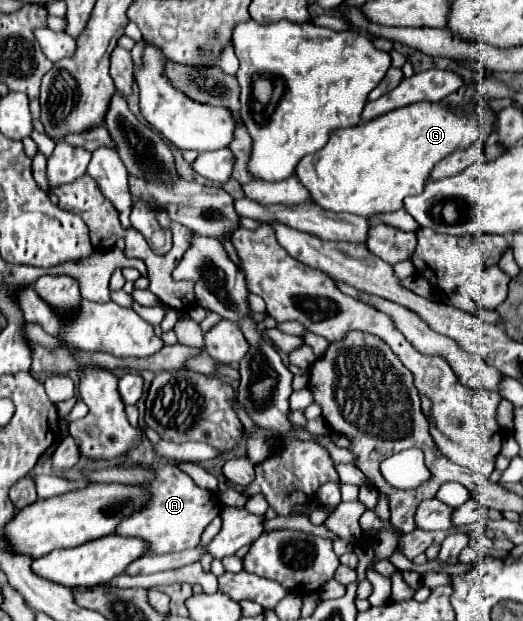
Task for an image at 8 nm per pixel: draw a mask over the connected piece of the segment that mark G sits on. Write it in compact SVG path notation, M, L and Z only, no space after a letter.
M419 102L419 104L407 106L403 110L387 112L371 122L361 122L359 126L333 130L329 134L325 148L321 148L319 152L315 152L315 154L303 158L303 162L299 162L297 178L309 190L311 200L315 204L319 204L323 210L331 210L337 214L349 212L349 214L357 214L357 216L363 216L369 220L377 214L395 212L395 210L403 208L403 198L421 194L433 166L439 160L443 160L447 154L451 154L451 150L471 146L471 144L483 140L487 134L487 126L489 126L489 130L493 130L493 124L481 114L469 116L469 114L455 112L455 108L447 108L441 104L431 104L431 102L421 104Z

